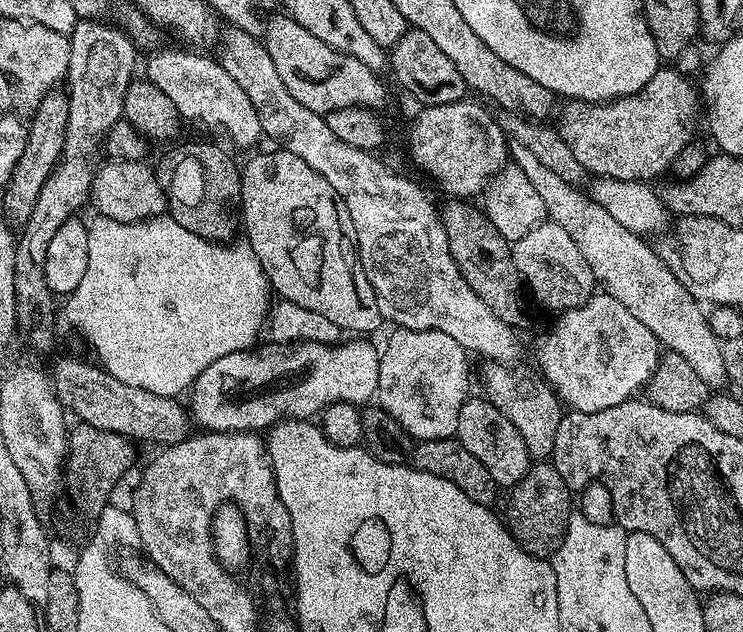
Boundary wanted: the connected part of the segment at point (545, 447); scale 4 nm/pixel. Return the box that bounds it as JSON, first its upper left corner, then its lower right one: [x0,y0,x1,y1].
[483,362,562,458]

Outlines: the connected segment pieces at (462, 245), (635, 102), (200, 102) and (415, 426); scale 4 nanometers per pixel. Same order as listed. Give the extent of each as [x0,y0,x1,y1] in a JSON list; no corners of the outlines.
[[442,200,528,330],[558,66,702,182],[147,49,262,144],[378,327,468,441]]

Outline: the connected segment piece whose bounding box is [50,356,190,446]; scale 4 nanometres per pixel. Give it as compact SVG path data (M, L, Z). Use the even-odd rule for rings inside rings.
M64 356L53 366L50 377L52 391L57 399L71 415L73 412L77 416L75 419L79 423L116 432L132 442L149 440L159 446L177 444L188 439L190 413L179 399L150 394L150 390L142 390L138 386L126 386L126 382L118 382L118 378L110 375L99 363L91 363Z

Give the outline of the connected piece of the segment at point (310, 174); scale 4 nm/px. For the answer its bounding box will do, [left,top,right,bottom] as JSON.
[240,151,382,334]

